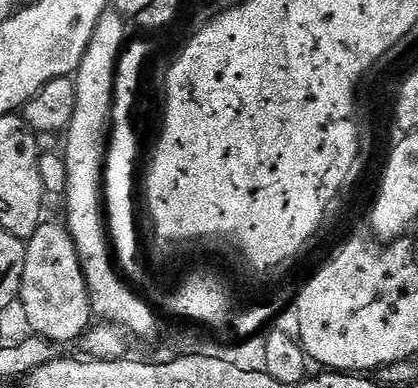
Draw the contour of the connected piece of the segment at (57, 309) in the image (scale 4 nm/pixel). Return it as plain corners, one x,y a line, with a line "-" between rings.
41,222
39,229
26,241
18,302
22,309
26,309
26,317
30,320
33,332
54,345
75,344
93,326
92,298
86,277
82,273
72,234
63,222

